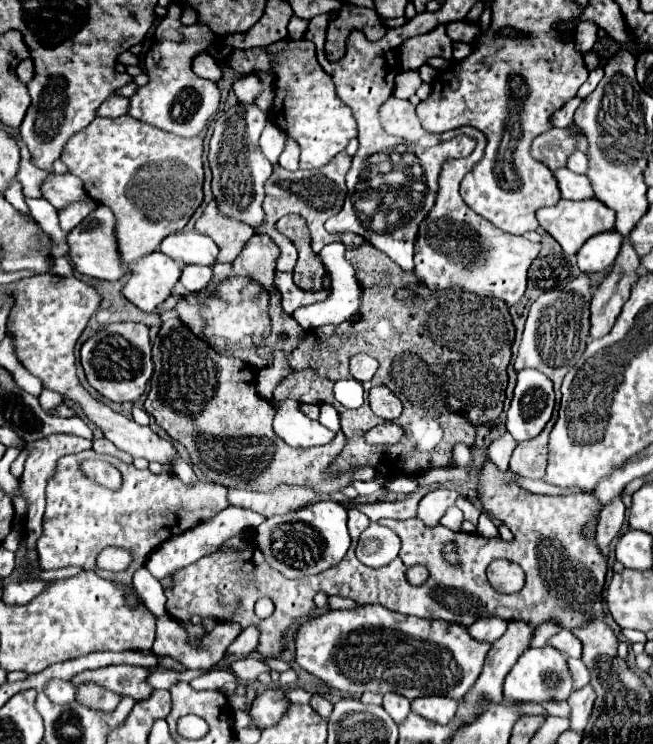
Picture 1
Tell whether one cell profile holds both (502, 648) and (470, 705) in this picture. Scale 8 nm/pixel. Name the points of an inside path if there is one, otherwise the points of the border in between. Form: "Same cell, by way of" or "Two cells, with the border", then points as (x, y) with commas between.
Same cell, by way of (495, 682)

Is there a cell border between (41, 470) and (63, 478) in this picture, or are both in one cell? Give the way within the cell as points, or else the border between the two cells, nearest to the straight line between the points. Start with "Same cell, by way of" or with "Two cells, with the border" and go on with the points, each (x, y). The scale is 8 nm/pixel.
Two cells, with the border (37, 549), (37, 539), (39, 539), (43, 532), (42, 524), (46, 503), (45, 489), (47, 481), (54, 475), (57, 461), (62, 456), (92, 449)

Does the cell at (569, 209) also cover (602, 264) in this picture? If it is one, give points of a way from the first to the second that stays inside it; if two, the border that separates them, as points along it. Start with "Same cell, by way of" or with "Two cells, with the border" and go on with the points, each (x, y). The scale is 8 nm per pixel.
Two cells, with the border (576, 255), (578, 253), (578, 250), (582, 247), (582, 244), (586, 243), (586, 240), (589, 240), (592, 236), (595, 236), (596, 234), (613, 229)

